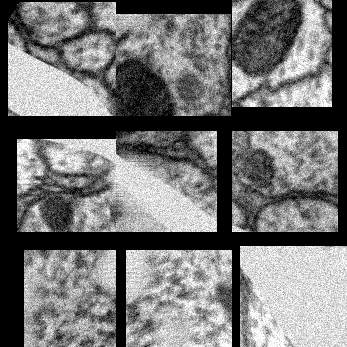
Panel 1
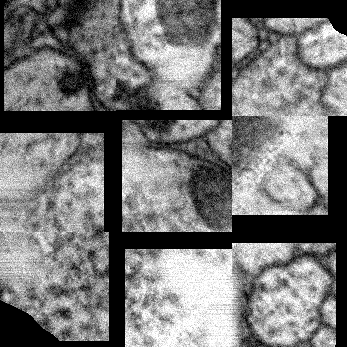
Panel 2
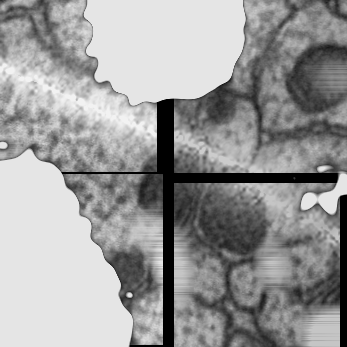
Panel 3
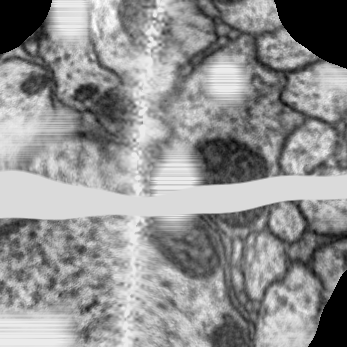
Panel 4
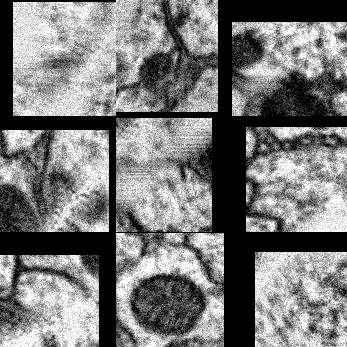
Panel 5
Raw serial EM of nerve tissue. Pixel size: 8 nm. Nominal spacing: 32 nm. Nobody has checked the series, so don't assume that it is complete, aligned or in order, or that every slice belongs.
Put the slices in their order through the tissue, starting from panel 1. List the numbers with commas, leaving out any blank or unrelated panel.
1, 5, 3, 2, 4

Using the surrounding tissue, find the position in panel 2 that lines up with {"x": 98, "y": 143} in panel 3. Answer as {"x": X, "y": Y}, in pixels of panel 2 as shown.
{"x": 143, "y": 215}

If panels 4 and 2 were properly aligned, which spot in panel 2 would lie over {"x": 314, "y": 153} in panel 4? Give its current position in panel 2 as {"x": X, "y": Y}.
{"x": 319, "y": 141}

